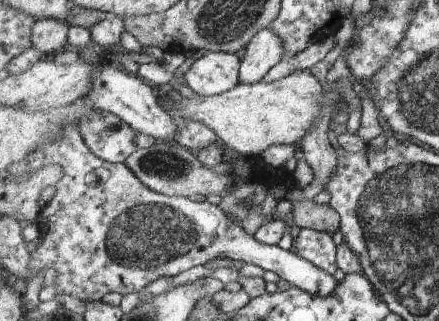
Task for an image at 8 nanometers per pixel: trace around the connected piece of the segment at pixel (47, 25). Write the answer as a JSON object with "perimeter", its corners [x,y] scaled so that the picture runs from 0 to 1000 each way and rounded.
{"perimeter":[[[87,59],[75,84],[73,131],[100,174],[141,162],[155,137],[155,90],[159,78],[121,59]]]}

